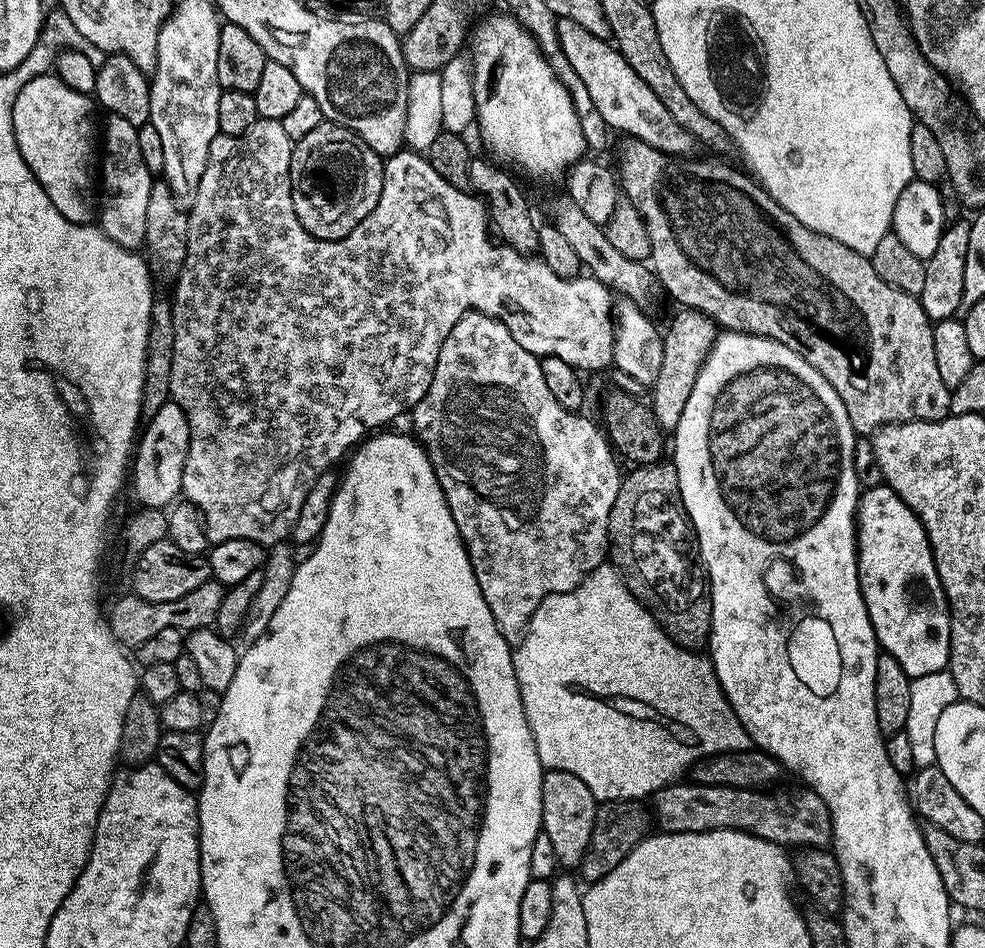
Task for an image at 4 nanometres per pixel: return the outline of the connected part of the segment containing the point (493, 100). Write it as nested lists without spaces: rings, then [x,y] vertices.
[[[511,14],[503,15],[485,15],[470,32],[470,61],[476,103],[475,123],[478,128],[480,126],[480,136],[484,139],[485,146],[493,152],[491,155],[497,161],[506,160],[517,164],[542,180],[552,180],[555,176],[563,177],[586,152],[582,126],[578,126],[574,102],[558,74],[554,74],[554,70],[546,62],[536,39]]]

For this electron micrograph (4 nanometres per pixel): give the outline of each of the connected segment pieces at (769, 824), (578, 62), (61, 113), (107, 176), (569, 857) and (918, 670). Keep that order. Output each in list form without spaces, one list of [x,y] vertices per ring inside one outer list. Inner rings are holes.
[[[677,782],[668,784],[665,788],[659,788],[656,792],[651,793],[652,800],[651,811],[654,813],[654,824],[656,824],[661,833],[664,834],[687,834],[690,832],[707,832],[709,828],[739,828],[742,832],[751,832],[753,836],[769,840],[775,844],[779,844],[788,850],[803,850],[805,848],[822,848],[827,849],[832,842],[832,815],[826,806],[826,802],[822,802],[822,798],[818,798],[818,794],[811,790],[803,790],[804,792],[768,792],[772,790],[757,790],[754,788],[731,788],[725,784],[697,784],[695,782]]]
[[[557,19],[556,30],[558,42],[562,44],[562,54],[574,66],[578,78],[582,78],[586,85],[586,91],[590,93],[590,99],[594,106],[598,106],[598,114],[607,122],[609,129],[625,132],[625,137],[646,142],[646,146],[654,146],[654,150],[665,152],[668,156],[687,157],[691,148],[695,149],[695,138],[658,102],[654,90],[634,74],[630,62],[622,58],[622,54],[616,49],[615,44],[608,40],[598,38],[586,30],[586,26],[578,26],[573,20]]]
[[[41,74],[36,76],[22,90],[18,90],[18,98],[14,98],[14,138],[18,142],[18,150],[30,166],[34,178],[46,190],[46,198],[54,202],[58,214],[75,224],[86,224],[93,219],[98,208],[98,196],[92,191],[98,188],[98,120],[96,112],[98,105],[87,92],[79,92],[66,82],[62,82],[59,75]]]
[[[109,115],[107,119],[102,124],[102,203],[98,208],[98,227],[118,246],[140,250],[146,238],[146,205],[154,173],[146,170],[146,162],[142,162],[136,127],[126,118]]]
[[[562,770],[545,771],[542,782],[542,830],[554,846],[556,863],[561,869],[579,869],[586,846],[590,846],[590,834],[594,834],[597,807],[598,801],[582,778],[574,778],[574,774]]]
[[[885,483],[873,488],[863,489],[860,493],[860,501],[856,507],[856,565],[858,566],[858,582],[862,590],[862,598],[866,602],[868,617],[874,626],[877,645],[894,658],[898,658],[902,670],[906,670],[909,678],[945,671],[948,666],[948,655],[950,654],[950,618],[948,617],[948,599],[944,596],[944,587],[938,578],[938,570],[934,566],[932,547],[919,516],[916,516],[914,510],[910,510],[910,506],[906,506],[906,502],[902,502],[902,498],[898,498],[898,494],[894,494],[894,490]]]

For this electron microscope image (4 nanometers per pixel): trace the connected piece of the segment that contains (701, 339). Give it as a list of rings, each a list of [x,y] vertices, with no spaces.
[[[680,310],[662,332],[664,341],[664,357],[655,380],[650,385],[650,407],[652,414],[661,429],[674,430],[682,418],[682,410],[686,410],[686,398],[690,398],[690,390],[698,376],[698,370],[708,357],[718,335],[717,325],[712,317],[695,310]]]

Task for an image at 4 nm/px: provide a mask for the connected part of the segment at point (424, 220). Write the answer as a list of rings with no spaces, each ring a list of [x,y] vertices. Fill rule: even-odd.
[[[259,118],[254,126],[250,126],[250,130],[240,136],[214,137],[210,142],[206,170],[202,170],[202,182],[198,182],[196,197],[190,202],[186,262],[174,281],[176,296],[171,297],[174,350],[169,394],[171,403],[178,405],[186,414],[186,422],[190,426],[190,442],[180,491],[183,499],[200,512],[204,532],[212,542],[246,538],[265,546],[281,543],[291,533],[292,523],[298,518],[298,510],[302,510],[302,502],[306,502],[306,494],[310,494],[310,486],[314,486],[316,479],[329,471],[335,460],[343,461],[350,450],[355,449],[369,434],[391,425],[388,423],[395,416],[402,415],[404,411],[405,415],[416,407],[434,378],[438,350],[442,350],[446,334],[454,330],[456,323],[467,312],[481,312],[502,322],[506,330],[514,334],[514,342],[518,342],[522,350],[530,350],[530,354],[541,358],[562,358],[562,362],[581,373],[596,372],[612,364],[614,296],[610,288],[589,274],[560,278],[554,274],[554,270],[550,270],[550,266],[546,266],[544,260],[532,254],[516,252],[503,242],[497,243],[490,235],[485,213],[477,197],[463,188],[450,186],[450,182],[446,182],[446,178],[442,178],[442,174],[430,166],[427,155],[416,150],[401,150],[395,156],[387,157],[378,206],[374,206],[374,210],[370,210],[370,214],[366,214],[366,218],[362,218],[362,222],[358,222],[358,226],[354,226],[346,238],[319,240],[302,227],[298,222],[298,214],[294,214],[290,182],[293,143],[286,130],[282,130],[279,120]]]

